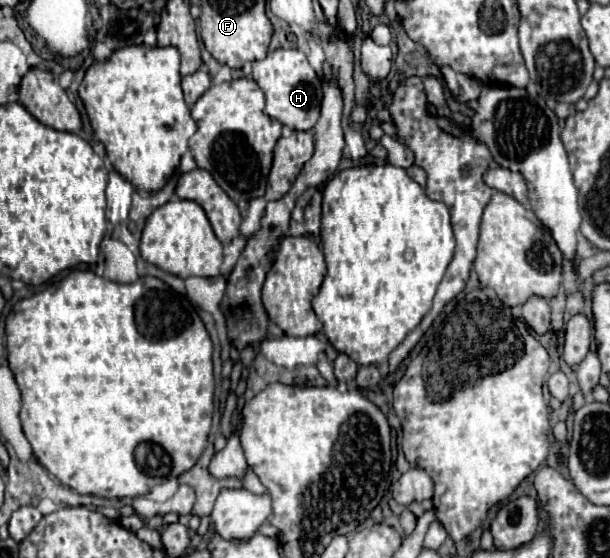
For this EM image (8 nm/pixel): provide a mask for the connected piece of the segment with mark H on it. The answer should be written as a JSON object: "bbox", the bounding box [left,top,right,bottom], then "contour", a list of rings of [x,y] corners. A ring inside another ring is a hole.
{"bbox":[252,50,322,130],"contour":[[[274,50],[264,60],[252,62],[254,80],[266,94],[264,112],[292,130],[312,130],[320,116],[322,82],[300,50]]]}

